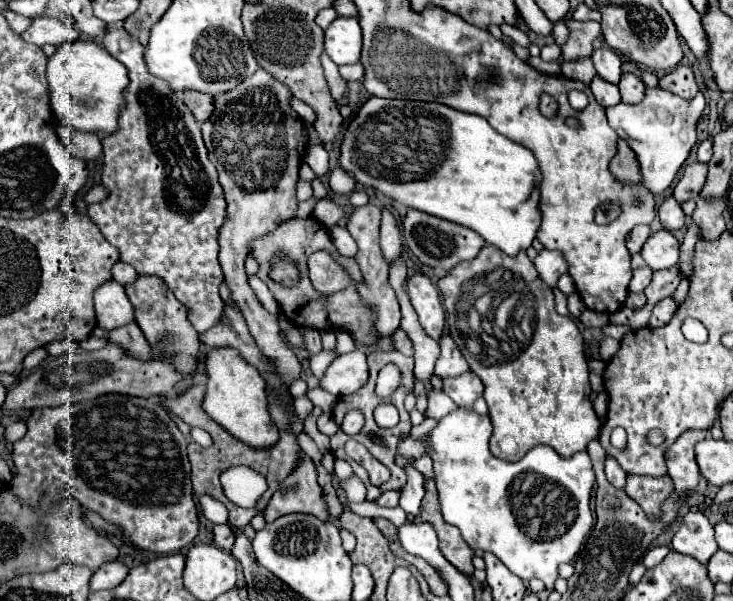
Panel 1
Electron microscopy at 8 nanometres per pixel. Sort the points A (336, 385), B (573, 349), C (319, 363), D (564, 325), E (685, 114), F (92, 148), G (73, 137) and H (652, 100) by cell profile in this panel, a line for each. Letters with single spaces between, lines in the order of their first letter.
A
B D
C
E H
F G

